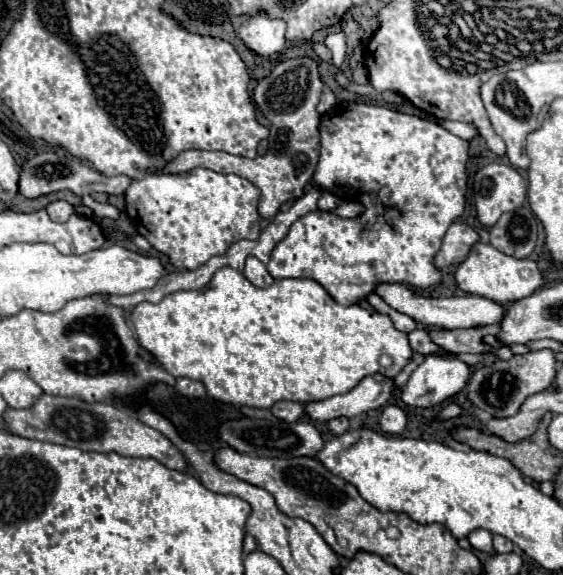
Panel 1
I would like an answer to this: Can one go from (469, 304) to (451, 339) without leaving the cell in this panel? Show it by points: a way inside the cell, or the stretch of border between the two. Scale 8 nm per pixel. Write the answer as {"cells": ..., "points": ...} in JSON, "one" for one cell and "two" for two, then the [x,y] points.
{"cells":"two","points":[[430,328],[441,330],[456,330],[465,328],[475,328],[479,326],[491,326],[494,324],[501,323]]}

